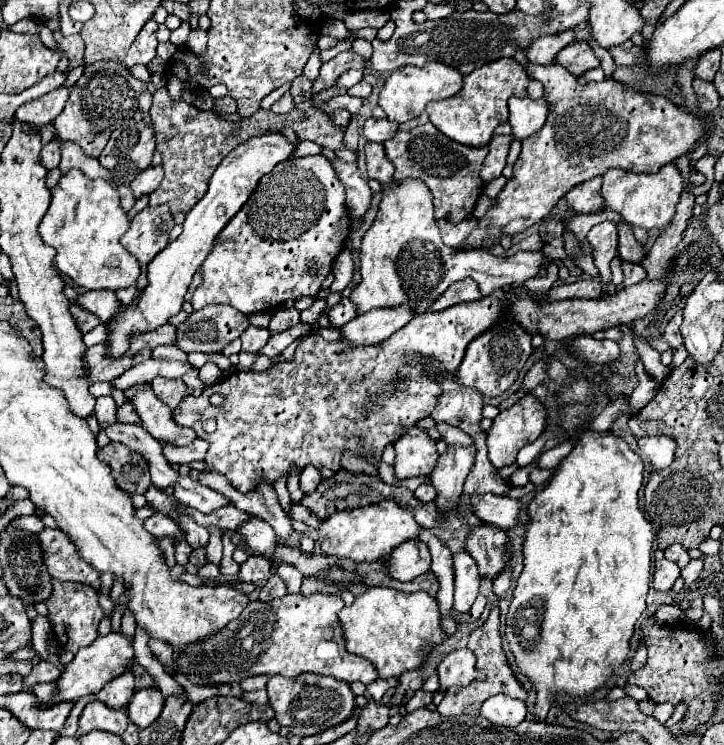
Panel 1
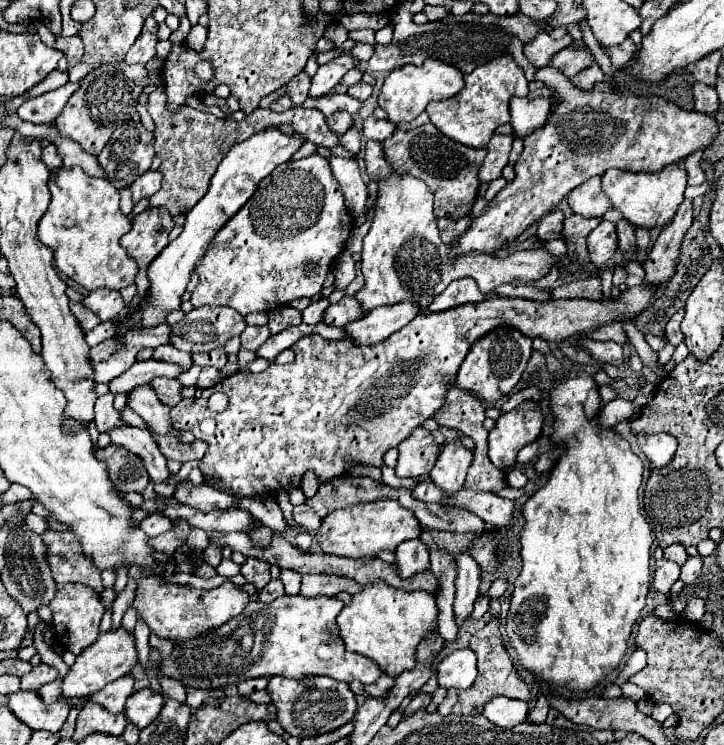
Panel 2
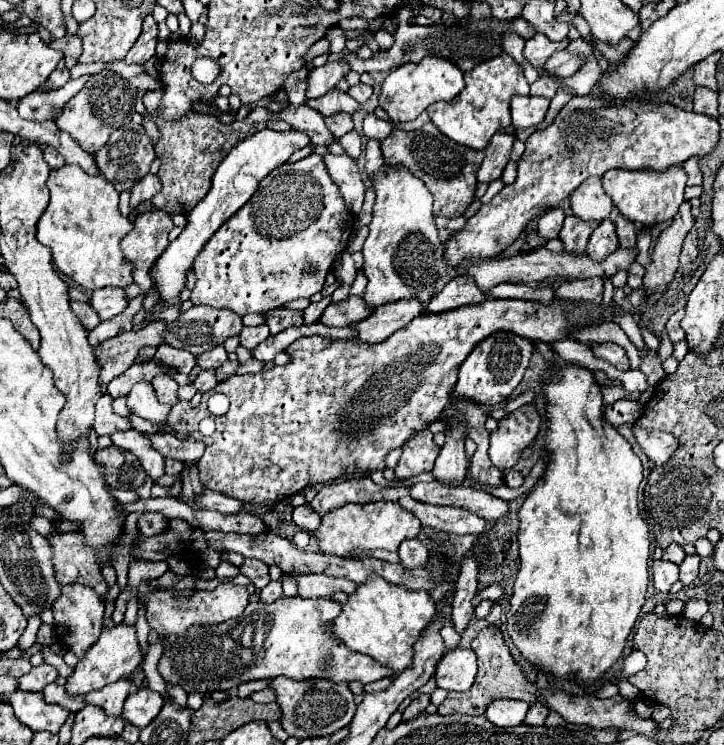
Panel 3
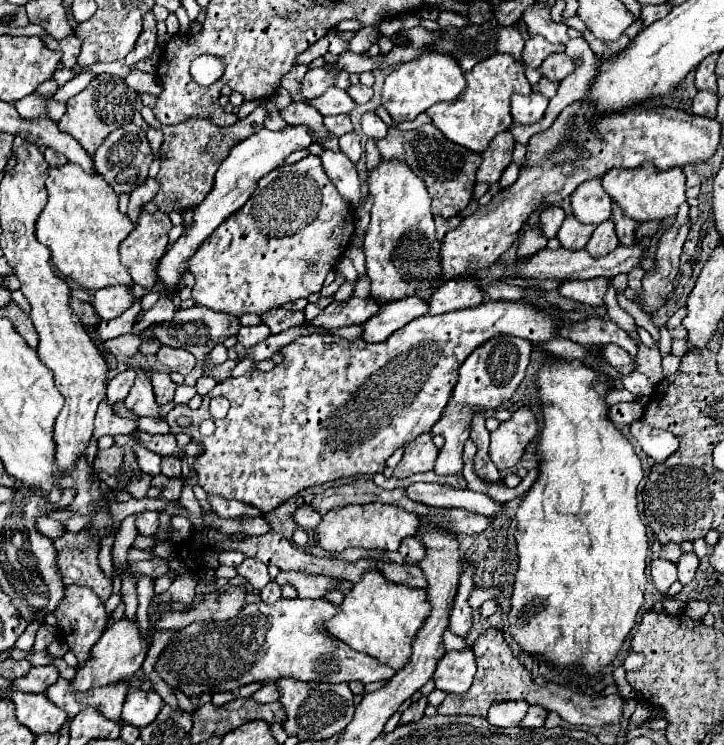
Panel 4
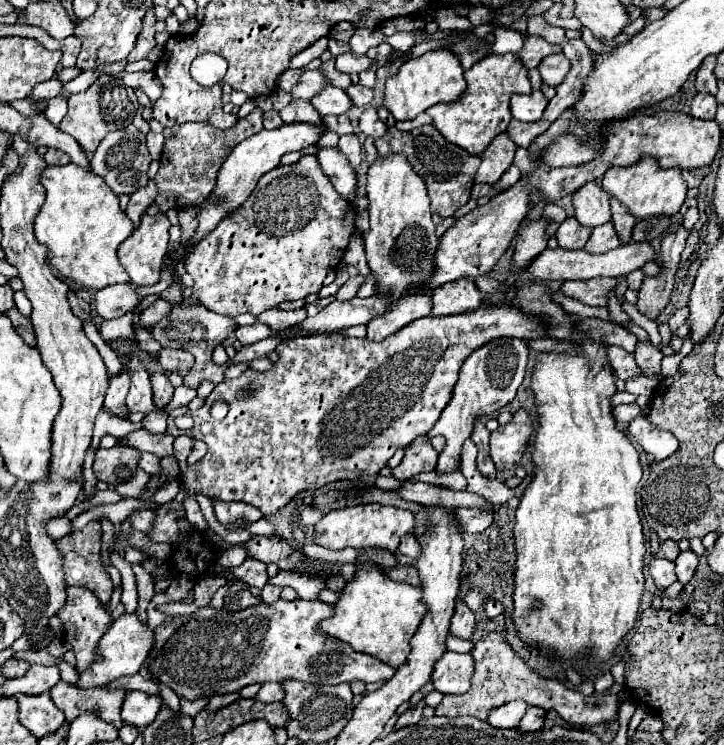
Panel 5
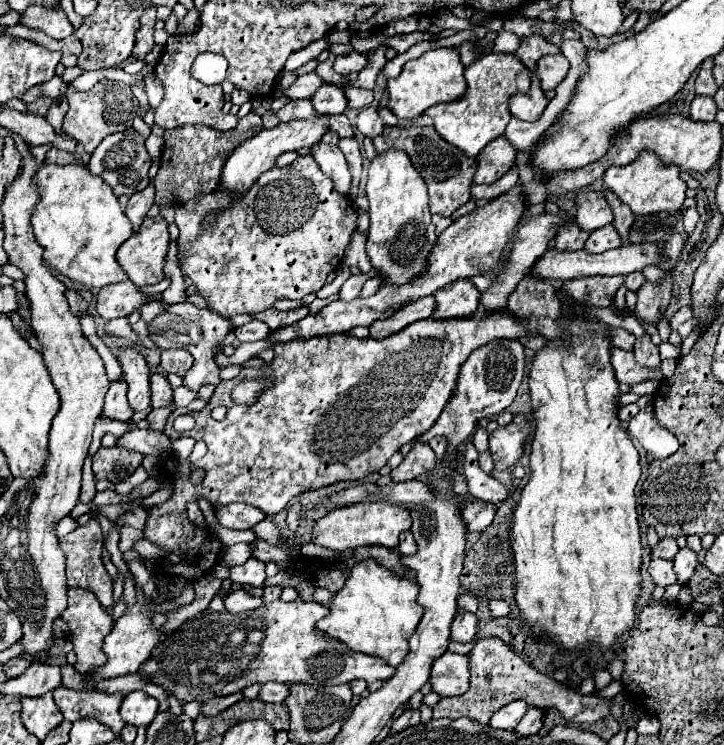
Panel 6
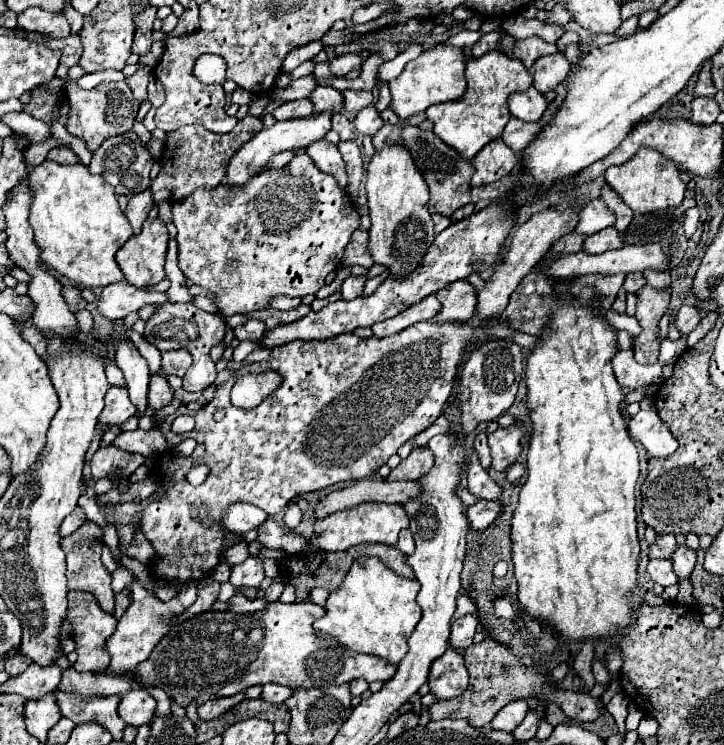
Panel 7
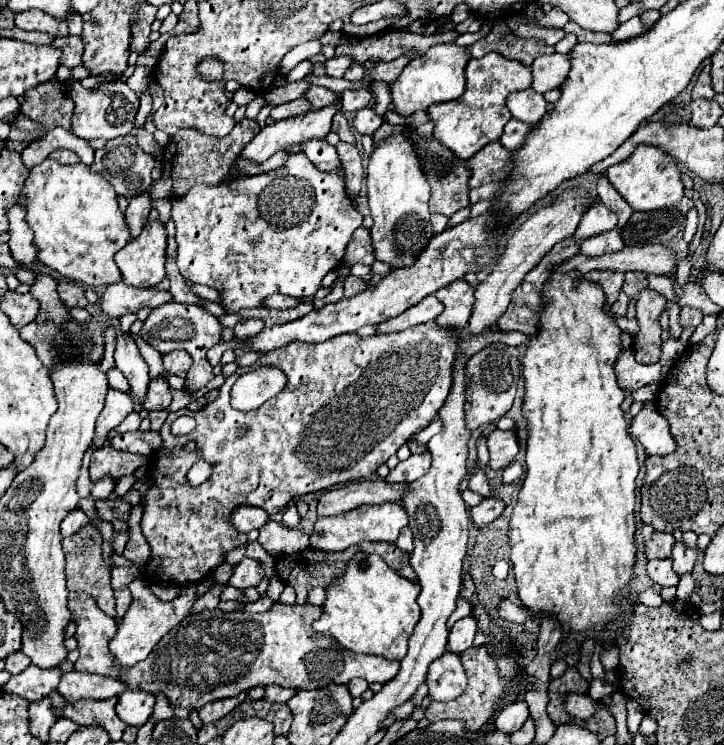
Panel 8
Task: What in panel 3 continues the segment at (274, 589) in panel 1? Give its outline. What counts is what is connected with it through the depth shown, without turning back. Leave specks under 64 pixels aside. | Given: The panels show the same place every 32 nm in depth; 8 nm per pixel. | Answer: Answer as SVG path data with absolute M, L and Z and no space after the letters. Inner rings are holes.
M272 580L270 584L266 584L262 588L262 592L260 592L260 600L262 602L268 602L268 604L274 602L276 598L280 598L280 596L282 596L282 582L278 582L278 580L276 582Z

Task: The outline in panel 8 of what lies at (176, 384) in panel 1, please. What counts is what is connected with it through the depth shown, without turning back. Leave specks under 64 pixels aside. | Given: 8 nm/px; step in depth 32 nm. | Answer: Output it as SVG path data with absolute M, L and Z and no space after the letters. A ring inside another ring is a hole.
M152 378L150 386L148 386L144 408L146 410L164 410L170 406L170 402L172 402L172 394L170 394L170 386L168 386L166 378Z

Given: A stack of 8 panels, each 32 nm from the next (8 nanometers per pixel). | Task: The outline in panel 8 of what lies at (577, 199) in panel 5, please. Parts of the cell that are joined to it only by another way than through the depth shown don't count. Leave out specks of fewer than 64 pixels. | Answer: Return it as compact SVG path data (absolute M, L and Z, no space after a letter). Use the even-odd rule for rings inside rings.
M592 202L592 206L584 212L584 216L578 224L580 232L576 230L574 236L584 240L584 238L590 238L590 236L596 236L600 232L616 228L616 222L618 222L618 218L614 216L614 212L610 208L606 208L602 202Z

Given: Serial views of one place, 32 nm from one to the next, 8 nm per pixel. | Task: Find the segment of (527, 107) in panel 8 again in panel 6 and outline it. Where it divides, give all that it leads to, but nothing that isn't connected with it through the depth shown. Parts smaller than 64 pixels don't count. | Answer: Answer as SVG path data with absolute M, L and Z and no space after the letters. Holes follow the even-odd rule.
M535 71L531 72L531 77L532 84L528 95L516 94L510 98L512 116L528 122L538 120L549 103L540 88L540 82Z

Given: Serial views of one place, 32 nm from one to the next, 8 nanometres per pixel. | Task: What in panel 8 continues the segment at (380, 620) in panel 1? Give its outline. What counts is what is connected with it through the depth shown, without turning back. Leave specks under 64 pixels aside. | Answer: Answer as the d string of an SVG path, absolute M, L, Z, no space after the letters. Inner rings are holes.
M356 554L344 576L326 592L328 596L322 606L324 614L312 624L316 632L334 636L352 652L376 654L386 660L400 660L406 656L408 638L420 620L420 606L416 604L416 596L420 594L418 582L410 582L392 572L380 556Z

